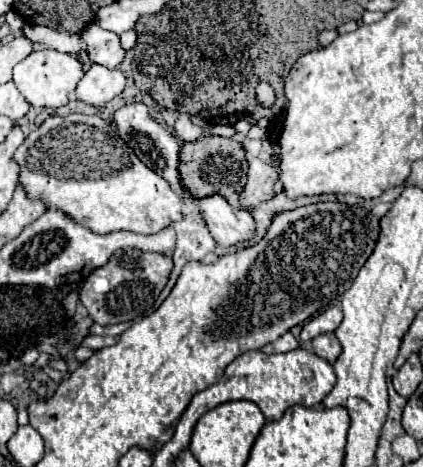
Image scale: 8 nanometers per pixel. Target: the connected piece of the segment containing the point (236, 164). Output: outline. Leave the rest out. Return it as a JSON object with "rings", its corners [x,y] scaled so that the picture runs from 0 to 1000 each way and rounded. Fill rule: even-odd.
{"rings":[[[487,291],[459,304],[440,304],[426,321],[426,347],[421,347],[421,373],[430,381],[430,398],[449,407],[463,424],[482,420],[482,390],[496,390],[501,415],[525,415],[539,424],[553,411],[567,411],[582,390],[582,338],[577,338],[577,317],[553,304],[548,296],[530,291]]]}

